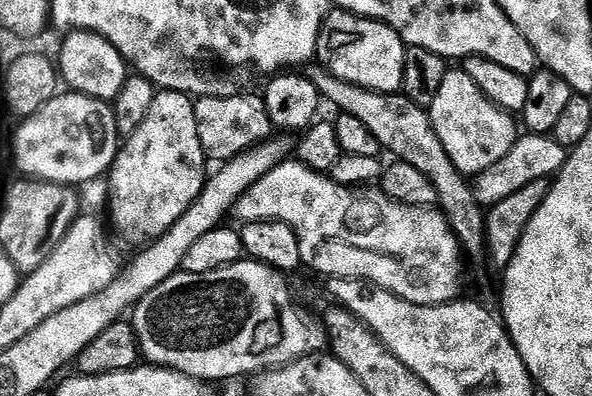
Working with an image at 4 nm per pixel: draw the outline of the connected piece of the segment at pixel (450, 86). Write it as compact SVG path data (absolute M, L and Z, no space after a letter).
M448 71L429 112L437 139L445 143L449 159L453 159L453 163L465 175L480 173L493 167L493 163L505 159L521 136L520 130L515 130L516 118L493 104L479 90L477 83L473 83L473 79L469 79L469 75L462 71Z

